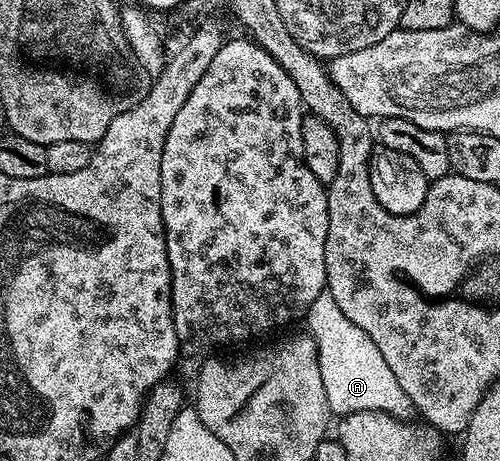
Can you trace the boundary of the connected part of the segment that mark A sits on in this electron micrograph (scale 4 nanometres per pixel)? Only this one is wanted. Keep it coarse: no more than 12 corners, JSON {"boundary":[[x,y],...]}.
{"boundary":[[331,293],[306,315],[332,414],[412,416],[377,343]]}

